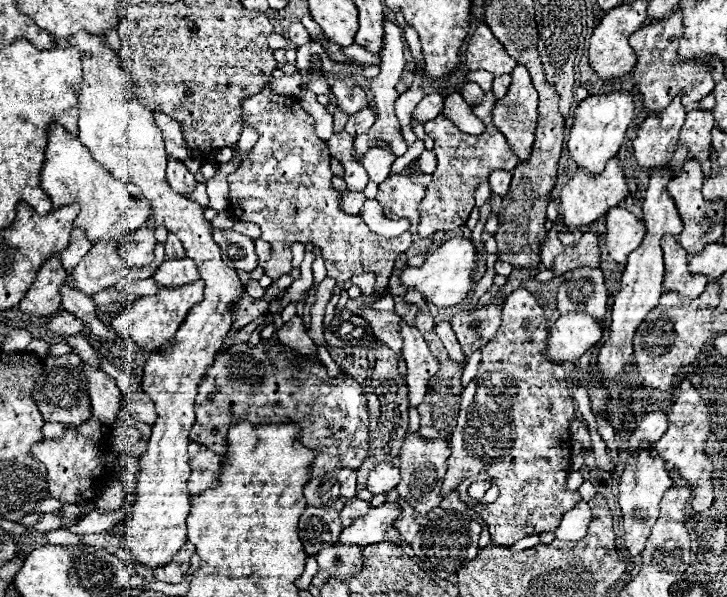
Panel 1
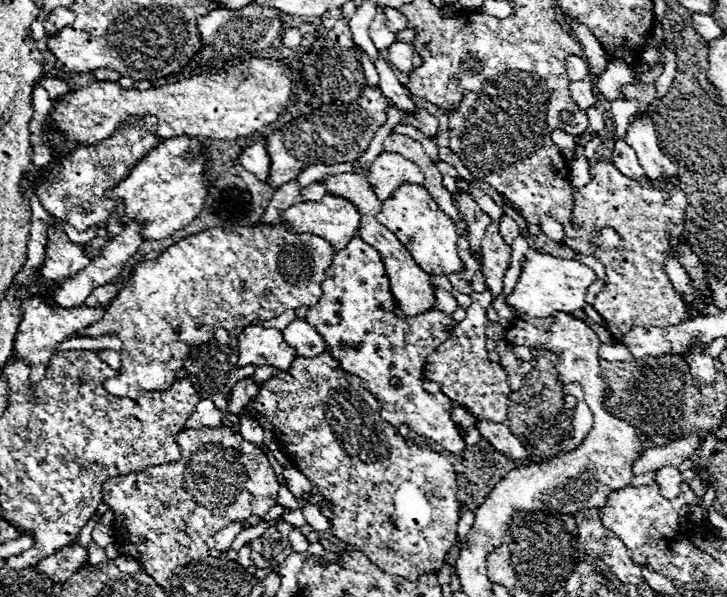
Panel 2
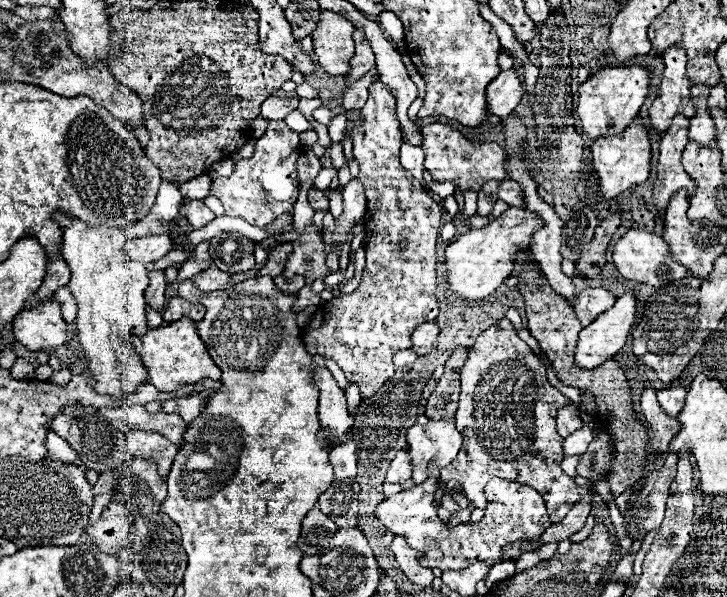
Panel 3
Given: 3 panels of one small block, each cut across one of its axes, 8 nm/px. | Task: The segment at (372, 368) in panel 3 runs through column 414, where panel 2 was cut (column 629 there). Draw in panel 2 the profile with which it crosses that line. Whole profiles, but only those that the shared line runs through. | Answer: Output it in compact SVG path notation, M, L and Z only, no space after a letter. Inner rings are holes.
M596 162L590 168L592 180L586 186L574 190L574 206L572 210L572 226L585 237L574 238L578 252L588 252L596 260L606 266L606 286L596 294L594 308L602 314L602 318L612 324L620 334L626 334L632 326L674 326L684 320L690 320L690 308L684 306L684 300L672 288L666 272L664 260L670 252L666 236L674 238L674 246L678 248L680 262L686 272L694 280L694 286L706 298L708 304L708 288L704 282L704 268L698 266L698 256L682 244L684 230L684 210L686 196L678 186L660 188L650 180L634 182L618 172L614 164ZM602 228L614 228L620 236L620 246L614 250L600 250L590 244L590 236Z

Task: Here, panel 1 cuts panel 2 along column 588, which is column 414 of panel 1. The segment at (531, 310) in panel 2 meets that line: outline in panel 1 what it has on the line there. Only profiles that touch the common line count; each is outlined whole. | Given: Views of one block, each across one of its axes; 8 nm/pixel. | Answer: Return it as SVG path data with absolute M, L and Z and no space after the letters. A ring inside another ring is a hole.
M450 238L442 246L438 246L434 252L430 252L430 256L420 268L406 266L398 274L406 288L416 286L422 292L424 300L430 300L438 308L448 308L448 306L462 304L464 298L468 298L468 294L472 292L472 284L474 284L472 272L478 262L476 256L478 256L478 244L474 240Z

